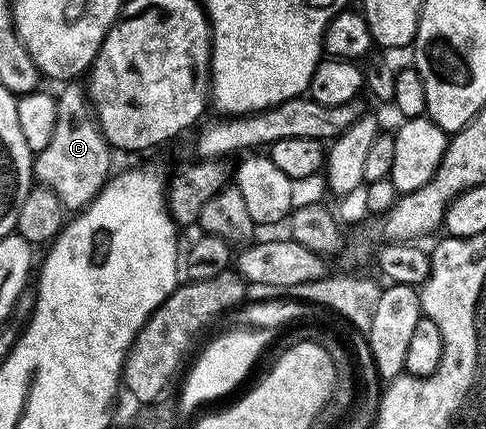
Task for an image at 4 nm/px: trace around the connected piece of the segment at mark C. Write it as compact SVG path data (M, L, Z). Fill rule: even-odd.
M68 82L61 88L64 89L55 93L54 134L50 134L50 142L46 142L44 149L35 153L32 174L37 185L52 191L62 208L75 214L104 188L113 171L114 149L102 134L96 113L92 111L92 103L88 101L85 85Z

